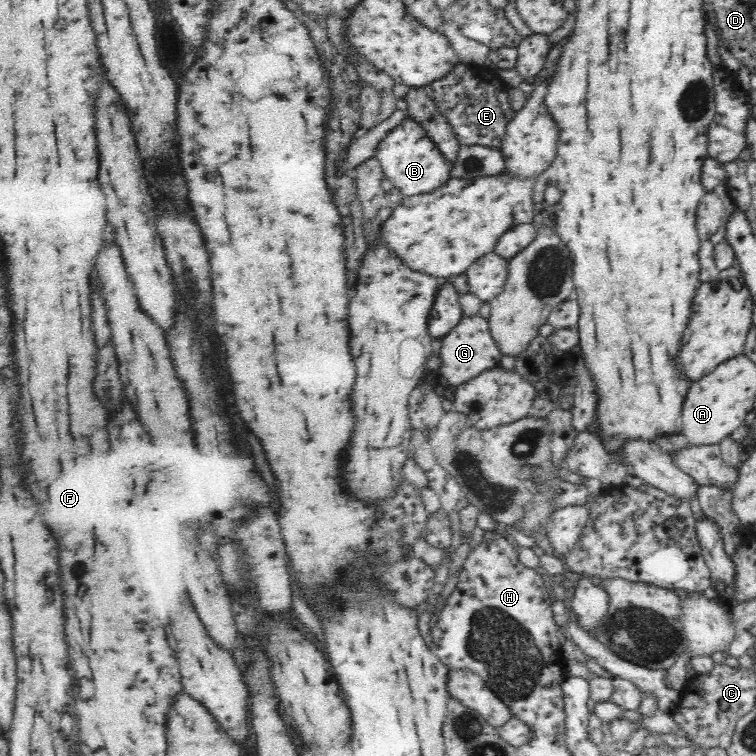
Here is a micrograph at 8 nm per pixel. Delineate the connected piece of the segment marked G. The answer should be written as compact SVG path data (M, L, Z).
M485 313L472 314L470 317L464 316L460 323L440 340L440 347L438 355L442 365L437 372L446 378L452 388L482 374L484 370L494 368L494 364L505 361L504 354L500 352L500 348L490 334Z

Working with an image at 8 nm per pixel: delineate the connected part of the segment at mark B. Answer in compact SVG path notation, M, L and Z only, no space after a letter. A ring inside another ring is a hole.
M411 118L390 130L376 146L373 172L375 179L384 180L394 190L394 198L412 197L434 192L451 179L451 166L438 143Z

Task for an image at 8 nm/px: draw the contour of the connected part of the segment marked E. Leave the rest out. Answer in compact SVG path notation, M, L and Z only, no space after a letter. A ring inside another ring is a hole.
M471 55L457 61L444 76L430 80L424 91L452 125L459 144L478 145L501 150L507 124L516 110L510 105L509 87L494 70L494 62Z

